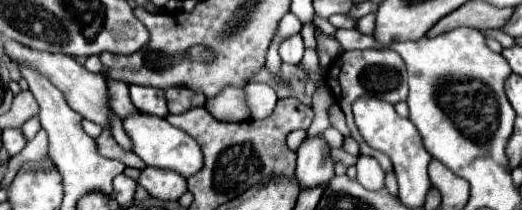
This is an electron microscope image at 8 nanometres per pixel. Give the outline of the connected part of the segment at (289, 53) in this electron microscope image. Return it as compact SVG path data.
M300 34L290 36L288 40L284 40L284 42L280 44L280 56L282 56L282 62L288 62L288 64L300 64L302 54L304 54L304 44L302 44L302 36L300 36Z

